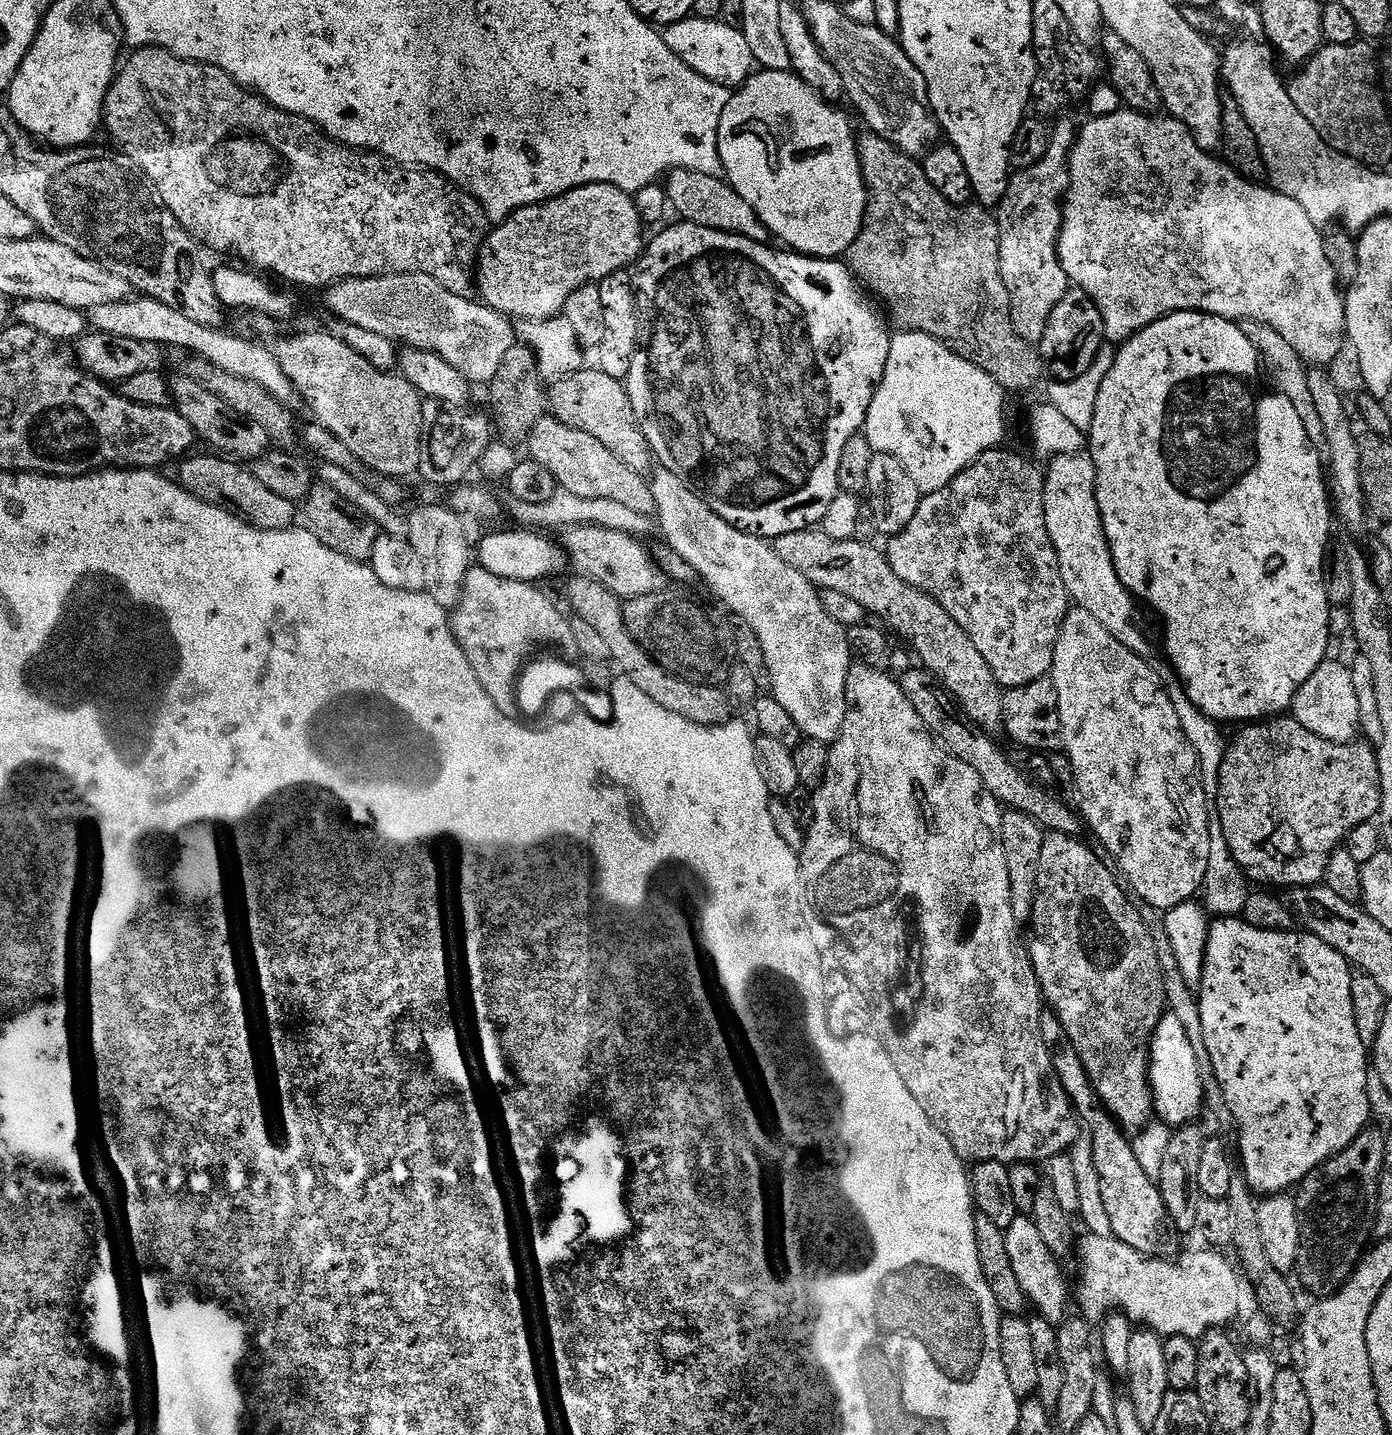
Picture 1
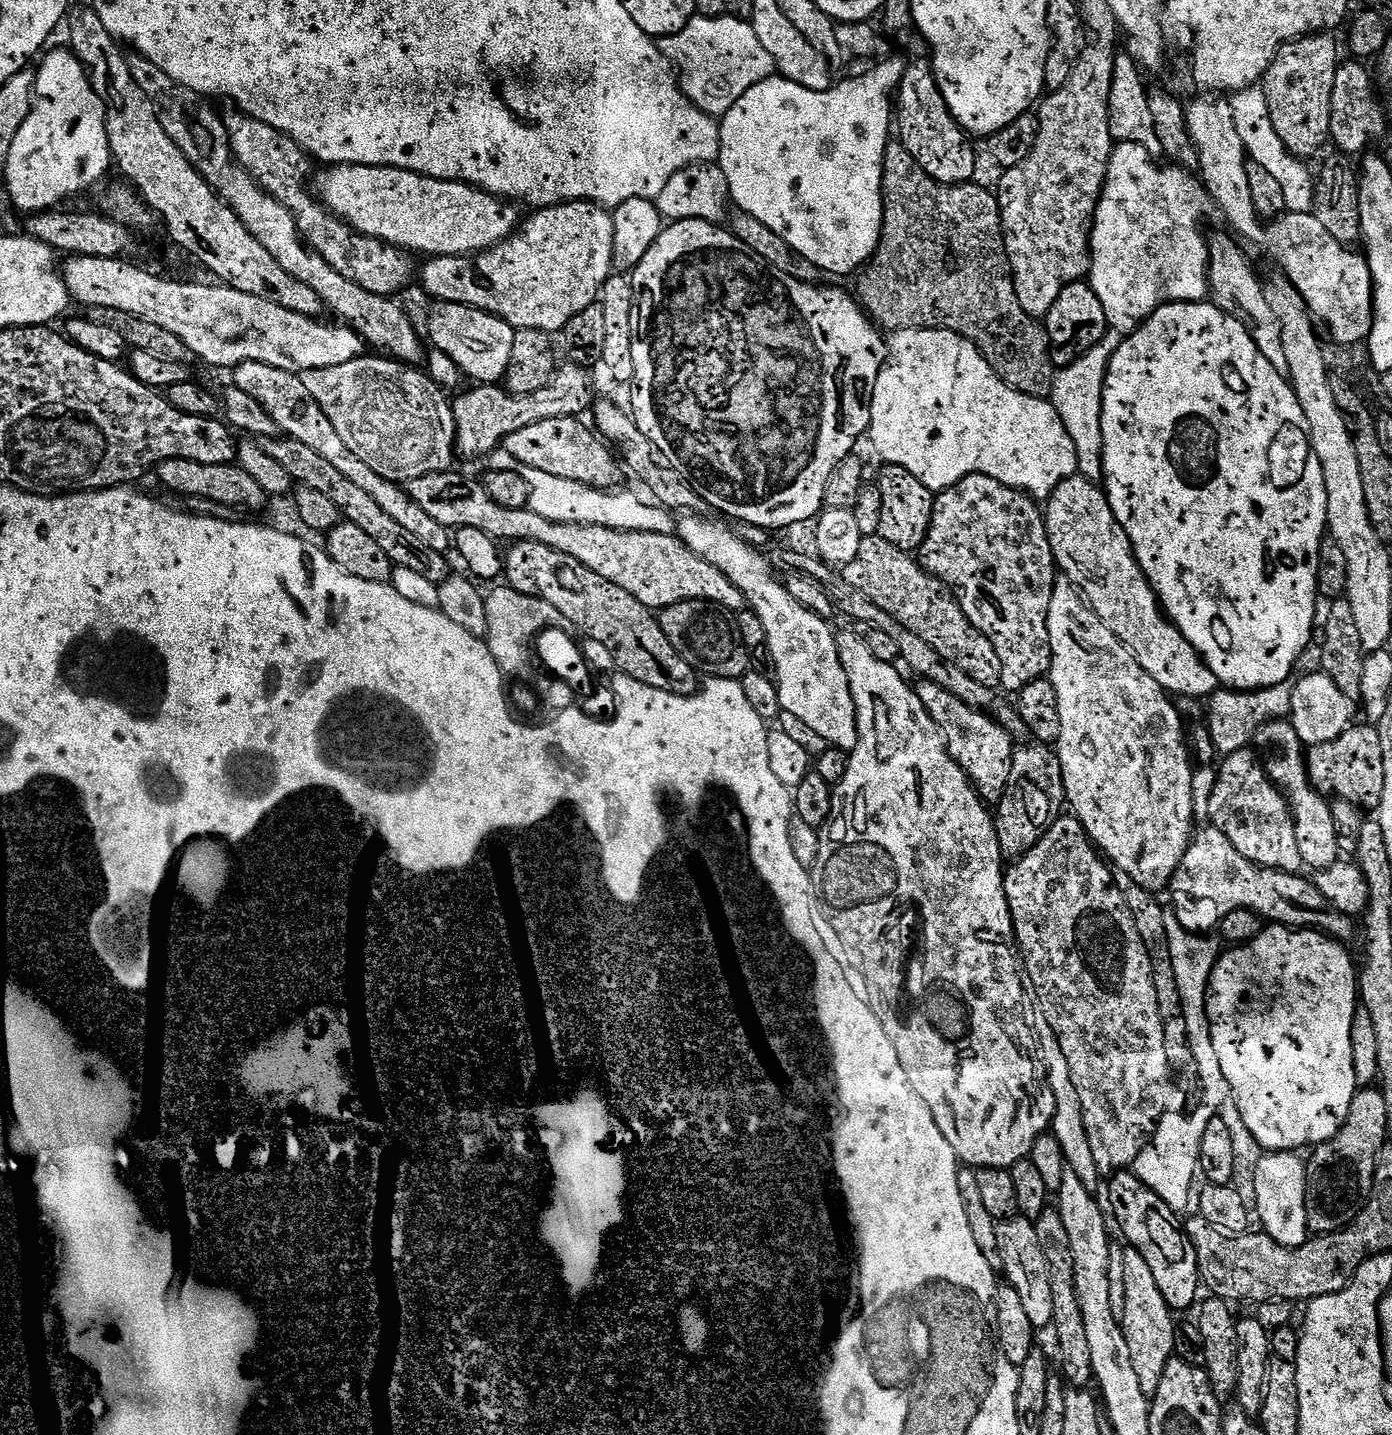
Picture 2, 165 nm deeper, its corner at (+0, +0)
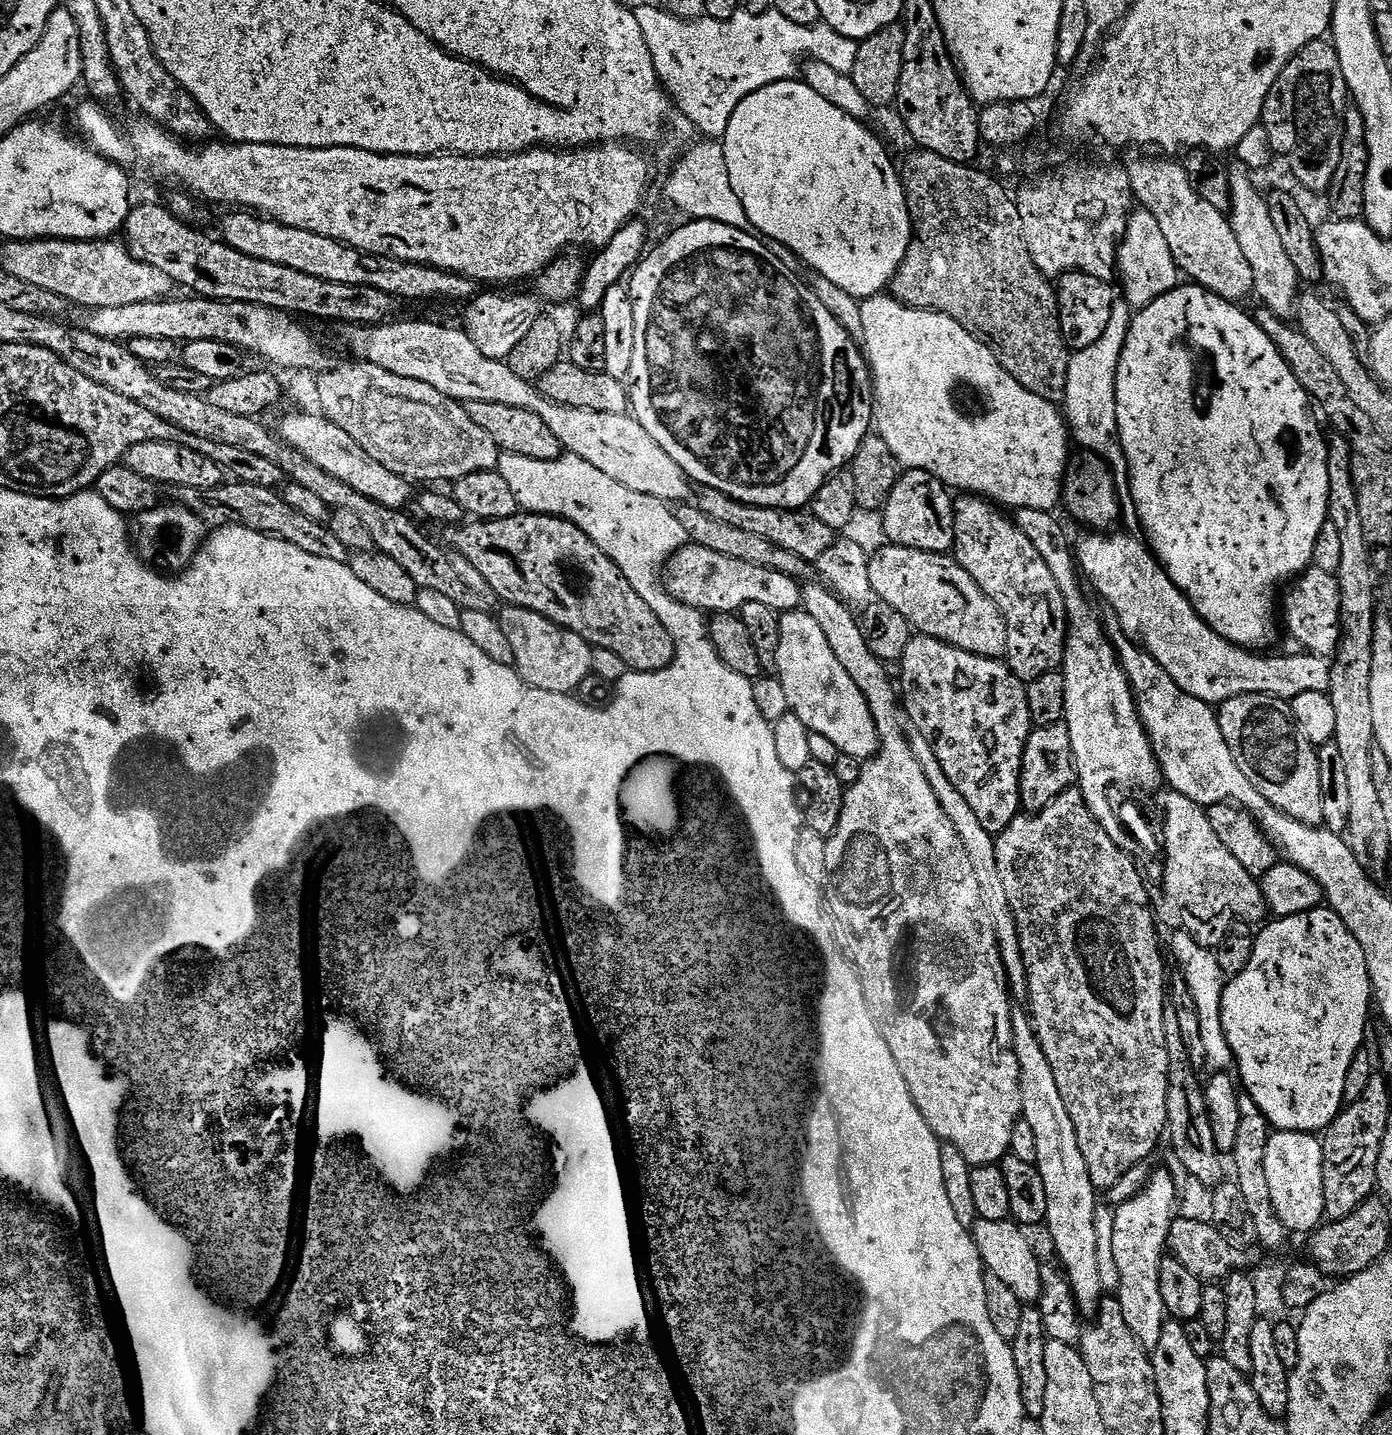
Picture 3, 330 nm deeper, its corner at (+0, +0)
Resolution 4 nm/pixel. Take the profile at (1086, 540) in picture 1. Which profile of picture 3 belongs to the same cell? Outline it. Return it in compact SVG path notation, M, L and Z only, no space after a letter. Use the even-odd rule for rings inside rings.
M1113 531L1111 534L1084 534L1074 548L1074 555L1079 571L1086 577L1087 583L1096 587L1096 592L1112 607L1115 623L1120 625L1125 636L1139 648L1149 652L1174 678L1174 682L1186 694L1202 702L1219 706L1225 700L1238 698L1246 694L1266 694L1279 700L1291 701L1298 694L1307 692L1327 692L1330 686L1329 661L1323 656L1313 656L1304 650L1296 650L1293 656L1256 656L1255 651L1230 644L1220 637L1207 622L1197 614L1191 602L1174 586L1174 582L1164 572L1164 567L1152 555L1143 539L1135 540L1132 536L1123 536Z

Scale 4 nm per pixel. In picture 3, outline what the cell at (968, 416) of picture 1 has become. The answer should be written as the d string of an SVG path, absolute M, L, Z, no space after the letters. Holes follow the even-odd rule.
M881 294L878 296L868 296L859 301L862 312L863 331L866 334L865 342L862 345L862 351L867 359L869 369L872 373L872 387L874 389L874 428L880 437L890 446L890 454L894 454L897 465L905 469L917 468L926 470L934 478L938 478L949 489L957 490L964 494L975 494L983 496L989 502L995 502L1008 510L1025 508L1026 510L1046 510L1052 512L1055 504L1059 505L1062 500L1062 489L1064 486L1064 477L1070 463L1070 429L1062 415L1061 409L1052 404L1046 398L1038 398L1026 386L1022 386L1010 375L1007 370L998 362L998 358L987 344L983 344L970 330L958 326L954 318L950 318L941 312L931 312L921 308L907 308L902 302L898 302L891 294ZM968 408L980 408L976 416L968 412Z

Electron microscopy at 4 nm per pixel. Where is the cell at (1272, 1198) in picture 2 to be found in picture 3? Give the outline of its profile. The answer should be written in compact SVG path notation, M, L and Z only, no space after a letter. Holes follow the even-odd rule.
M1273 1131L1266 1144L1265 1169L1271 1202L1285 1231L1314 1232L1325 1217L1325 1191L1322 1187L1324 1147L1321 1139L1309 1132Z

